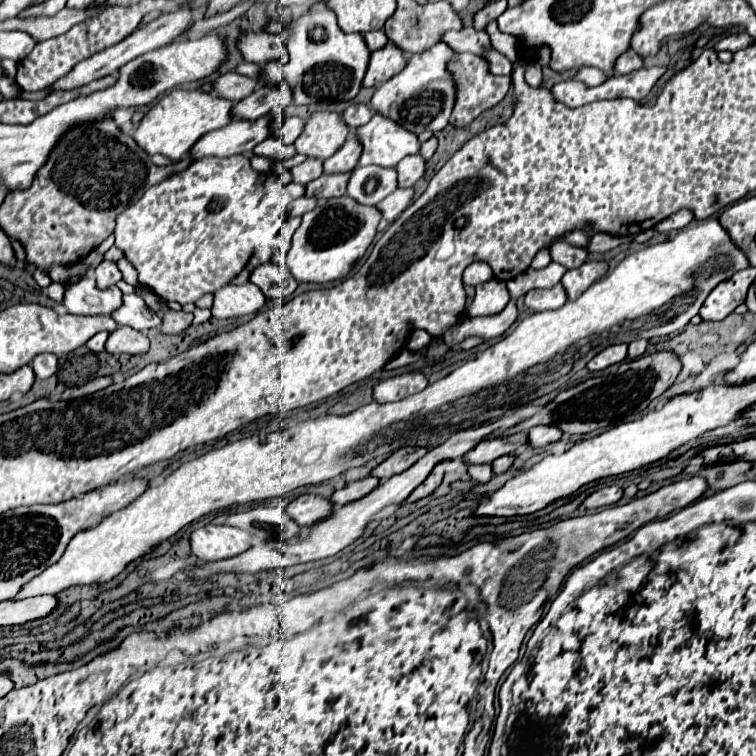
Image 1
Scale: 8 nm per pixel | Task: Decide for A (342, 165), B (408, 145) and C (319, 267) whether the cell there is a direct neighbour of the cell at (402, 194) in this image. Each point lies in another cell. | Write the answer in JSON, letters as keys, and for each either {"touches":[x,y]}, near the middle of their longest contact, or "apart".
{"A":"apart","B":"apart","C":{"touches":[381,217]}}

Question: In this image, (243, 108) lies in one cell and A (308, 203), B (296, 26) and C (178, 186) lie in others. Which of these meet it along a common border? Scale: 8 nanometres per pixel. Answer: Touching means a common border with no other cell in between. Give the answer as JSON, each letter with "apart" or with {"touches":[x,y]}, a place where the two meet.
{"A":"apart","B":{"touches":[279,84]},"C":"apart"}

